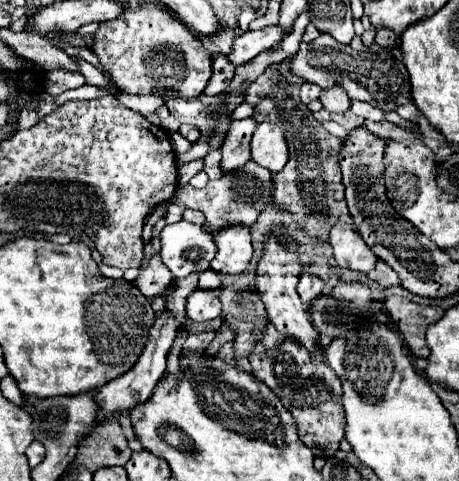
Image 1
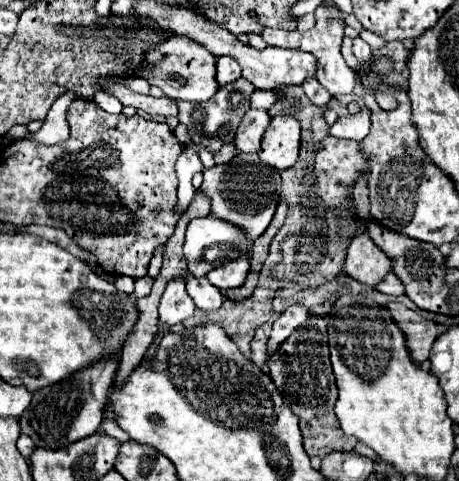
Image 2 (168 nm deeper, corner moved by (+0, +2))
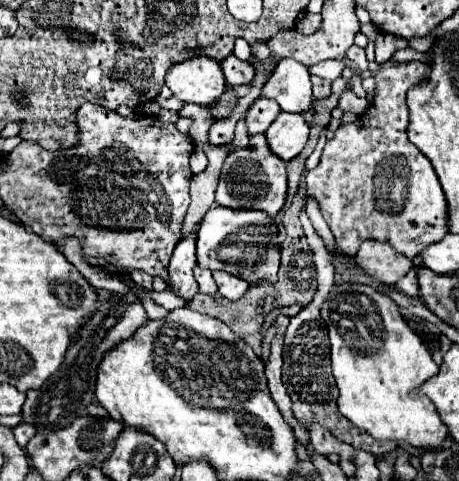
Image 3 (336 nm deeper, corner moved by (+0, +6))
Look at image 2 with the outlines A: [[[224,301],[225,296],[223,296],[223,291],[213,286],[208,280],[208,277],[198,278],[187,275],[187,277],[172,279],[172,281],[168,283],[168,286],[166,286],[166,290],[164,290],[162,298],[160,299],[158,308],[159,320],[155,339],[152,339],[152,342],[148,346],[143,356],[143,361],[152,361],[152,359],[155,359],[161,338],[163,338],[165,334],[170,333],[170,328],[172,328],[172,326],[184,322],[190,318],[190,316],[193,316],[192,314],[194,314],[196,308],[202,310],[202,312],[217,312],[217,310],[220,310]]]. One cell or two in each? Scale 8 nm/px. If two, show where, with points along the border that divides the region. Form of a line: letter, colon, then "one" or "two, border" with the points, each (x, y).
A: two, border (186, 277), (184, 287), (196, 307)

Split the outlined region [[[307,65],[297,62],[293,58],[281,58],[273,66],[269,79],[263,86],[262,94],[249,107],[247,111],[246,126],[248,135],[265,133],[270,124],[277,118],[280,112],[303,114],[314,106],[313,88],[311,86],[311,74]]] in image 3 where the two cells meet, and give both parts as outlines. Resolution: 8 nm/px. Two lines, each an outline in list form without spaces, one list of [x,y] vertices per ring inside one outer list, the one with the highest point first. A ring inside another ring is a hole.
[[[281,58],[273,66],[261,96],[271,98],[283,112],[303,114],[314,106],[311,74],[307,65],[293,58]]]
[[[260,96],[247,111],[246,126],[248,135],[265,133],[282,109],[271,98]]]

